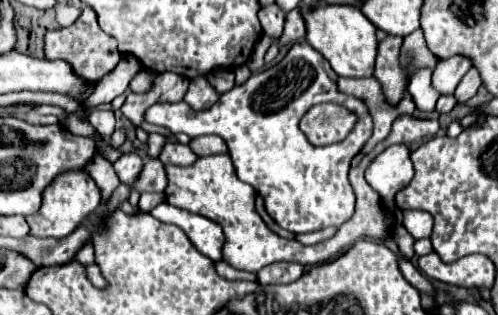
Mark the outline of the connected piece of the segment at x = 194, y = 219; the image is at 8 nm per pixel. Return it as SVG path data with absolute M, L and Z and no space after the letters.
M162 202L150 214L154 218L158 218L160 222L176 224L178 228L182 228L186 232L186 236L190 238L190 242L198 248L198 252L202 252L210 260L214 260L214 262L222 260L222 246L224 246L226 238L224 238L220 224L216 224L204 216L170 206L168 202Z

